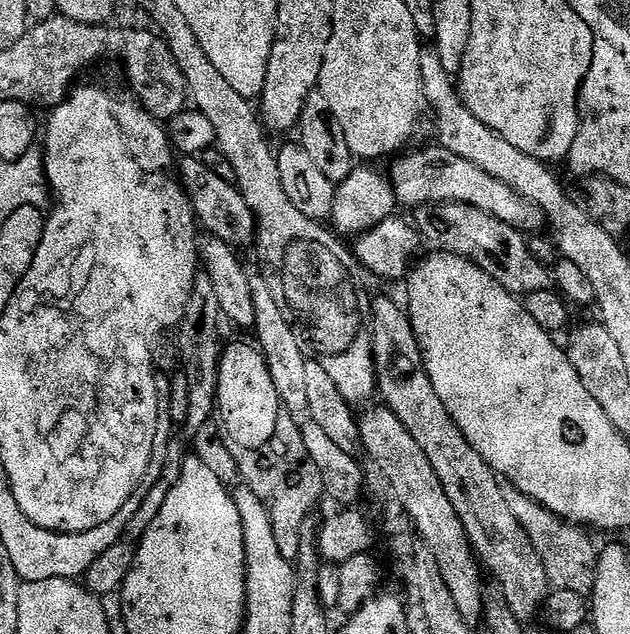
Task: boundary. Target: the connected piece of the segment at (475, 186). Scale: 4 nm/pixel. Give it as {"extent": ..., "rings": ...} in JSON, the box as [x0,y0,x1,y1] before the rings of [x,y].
{"extent":[390,144,545,232],"rings":[[[432,144],[429,150],[420,150],[409,158],[400,156],[390,171],[390,179],[396,201],[401,207],[409,206],[437,206],[453,202],[464,204],[474,208],[482,208],[482,212],[493,214],[498,220],[510,224],[521,232],[536,230],[545,225],[544,213],[530,200],[518,196],[512,188],[502,184],[500,180],[494,180],[488,172],[482,172],[476,164],[470,164],[470,160],[462,160],[462,156],[454,156],[446,147]]]}

